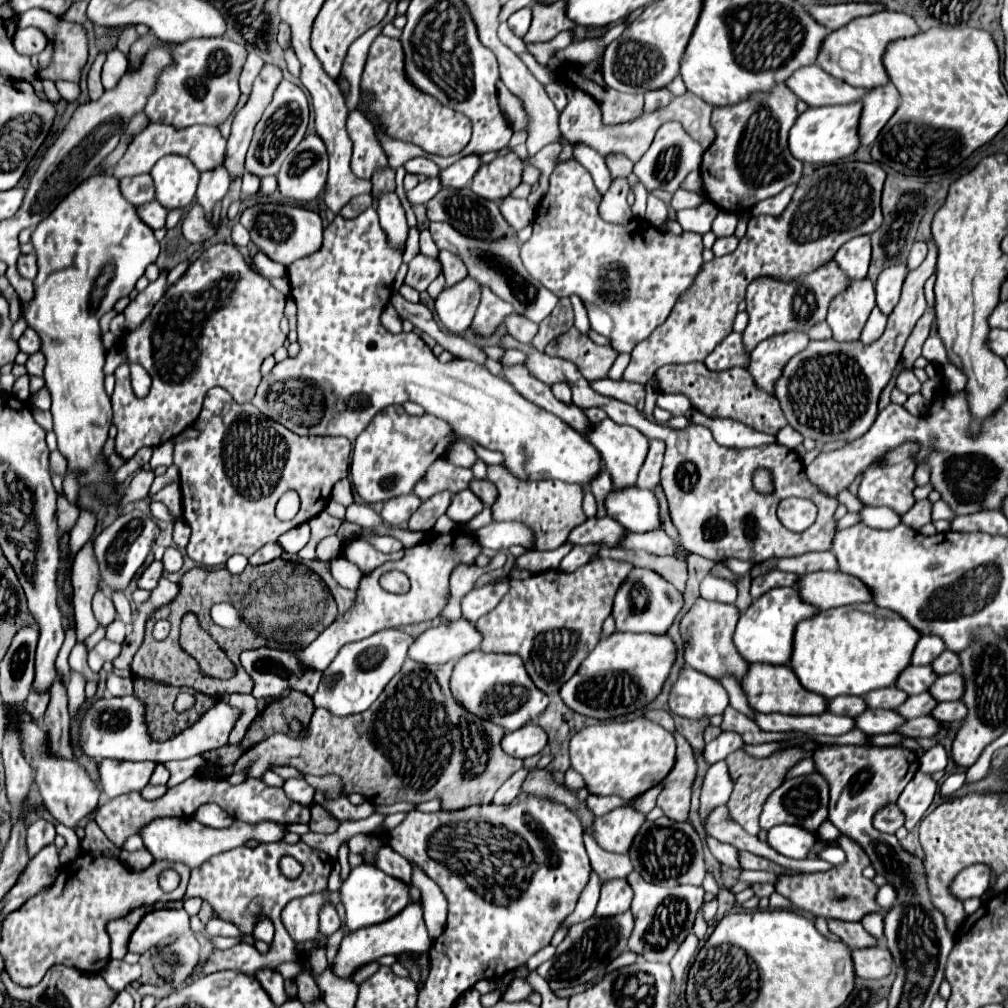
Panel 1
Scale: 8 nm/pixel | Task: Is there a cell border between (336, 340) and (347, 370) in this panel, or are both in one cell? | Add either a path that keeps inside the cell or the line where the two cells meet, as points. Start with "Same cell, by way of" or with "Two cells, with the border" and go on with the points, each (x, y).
Same cell, by way of (340, 354)

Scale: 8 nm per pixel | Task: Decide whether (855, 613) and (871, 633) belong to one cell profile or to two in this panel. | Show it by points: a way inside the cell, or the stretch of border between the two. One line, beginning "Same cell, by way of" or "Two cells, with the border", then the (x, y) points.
Same cell, by way of (866, 631)

